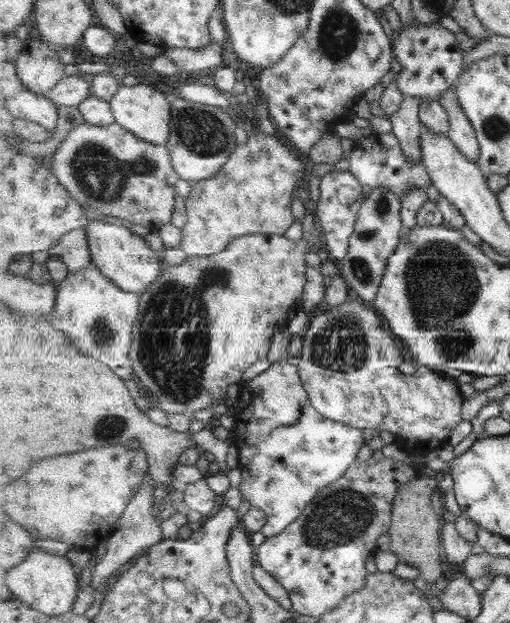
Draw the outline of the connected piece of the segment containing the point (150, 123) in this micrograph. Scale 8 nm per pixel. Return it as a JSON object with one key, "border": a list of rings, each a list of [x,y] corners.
{"border":[[[145,84],[120,85],[117,94],[111,99],[111,106],[116,122],[122,124],[135,136],[153,144],[166,145],[170,139],[170,124],[173,118],[172,104],[167,102],[161,90],[155,90]]]}

